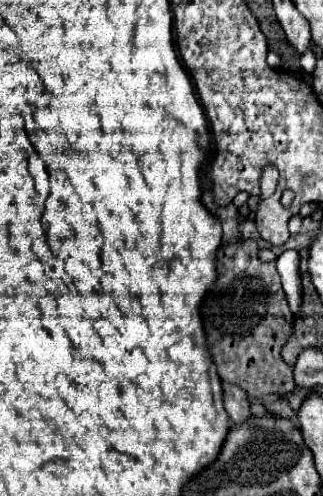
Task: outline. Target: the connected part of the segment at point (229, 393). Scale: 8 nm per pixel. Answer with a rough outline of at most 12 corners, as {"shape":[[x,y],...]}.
{"shape":[[223,383],[223,405],[231,423],[251,417],[247,393]]}

